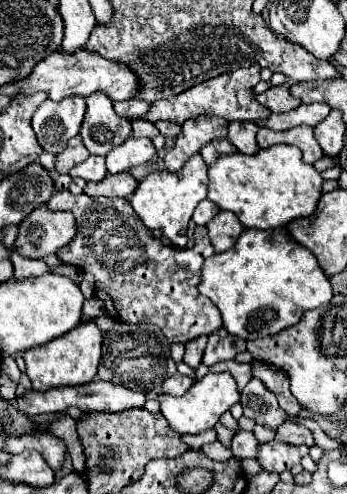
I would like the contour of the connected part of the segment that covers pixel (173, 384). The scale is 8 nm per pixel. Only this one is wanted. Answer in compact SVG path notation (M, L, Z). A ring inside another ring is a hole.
M175 373L173 377L169 377L169 379L163 383L163 393L165 393L165 395L179 397L179 395L183 395L191 385L193 385L193 379L191 379L191 377L183 377L181 373Z

